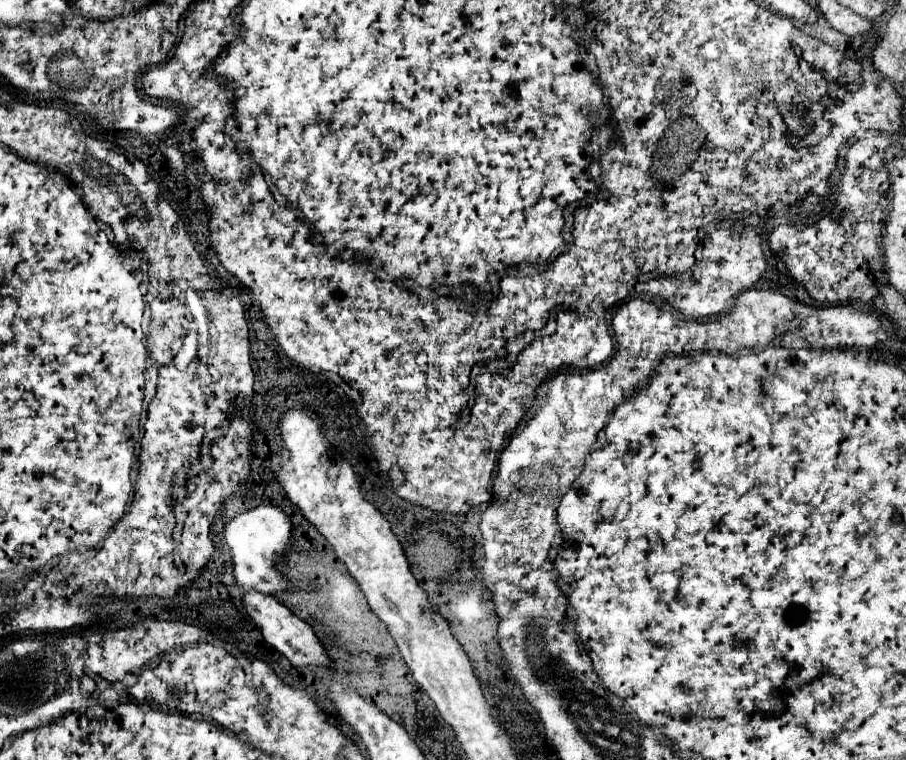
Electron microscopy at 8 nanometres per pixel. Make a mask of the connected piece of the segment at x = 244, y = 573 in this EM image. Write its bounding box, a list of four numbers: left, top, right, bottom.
[223,505,291,593]

